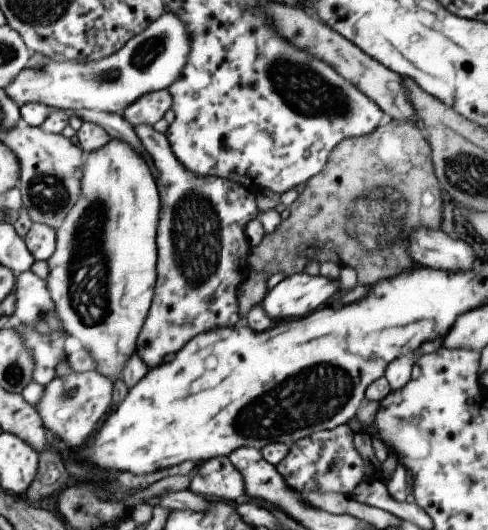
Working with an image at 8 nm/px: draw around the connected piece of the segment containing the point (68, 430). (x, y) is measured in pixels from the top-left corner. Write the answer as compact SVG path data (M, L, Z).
M97 371L71 372L63 377L54 377L43 386L43 389L45 389L43 397L33 409L37 411L43 429L51 431L53 437L63 441L71 449L86 443L96 432L105 415L112 409L110 403L113 384Z

